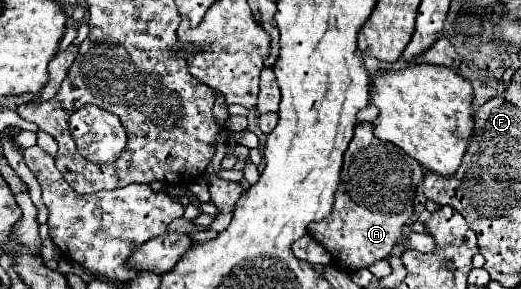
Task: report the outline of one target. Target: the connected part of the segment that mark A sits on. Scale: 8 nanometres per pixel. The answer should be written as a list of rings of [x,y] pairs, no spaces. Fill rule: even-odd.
[[[372,122],[356,124],[354,138],[350,140],[348,150],[344,152],[342,180],[334,194],[332,212],[324,220],[310,224],[308,234],[312,234],[312,238],[318,240],[332,254],[332,266],[342,268],[346,272],[358,270],[358,268],[368,268],[376,260],[390,258],[394,254],[394,248],[402,240],[402,228],[414,216],[414,194],[416,194],[416,186],[422,180],[422,176],[424,176],[422,166],[414,158],[404,154],[398,146],[382,142],[374,136]]]

